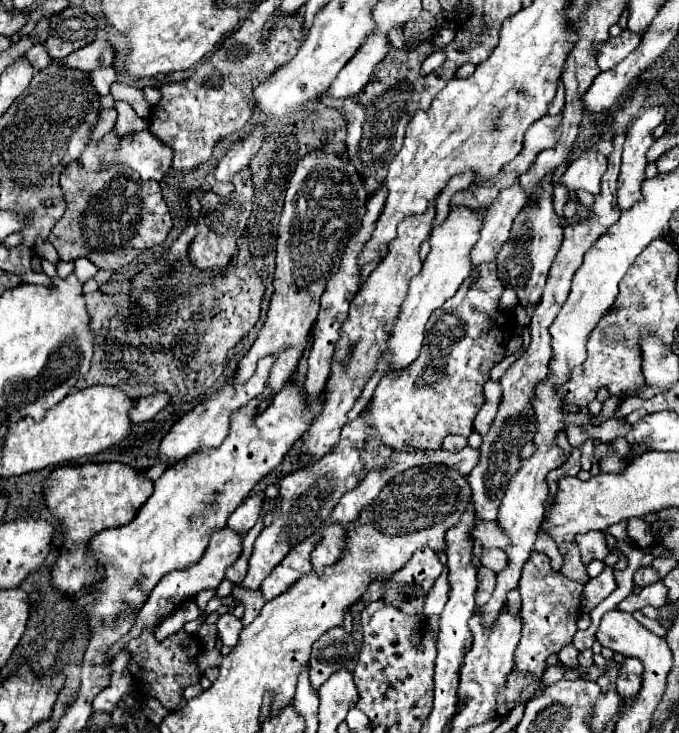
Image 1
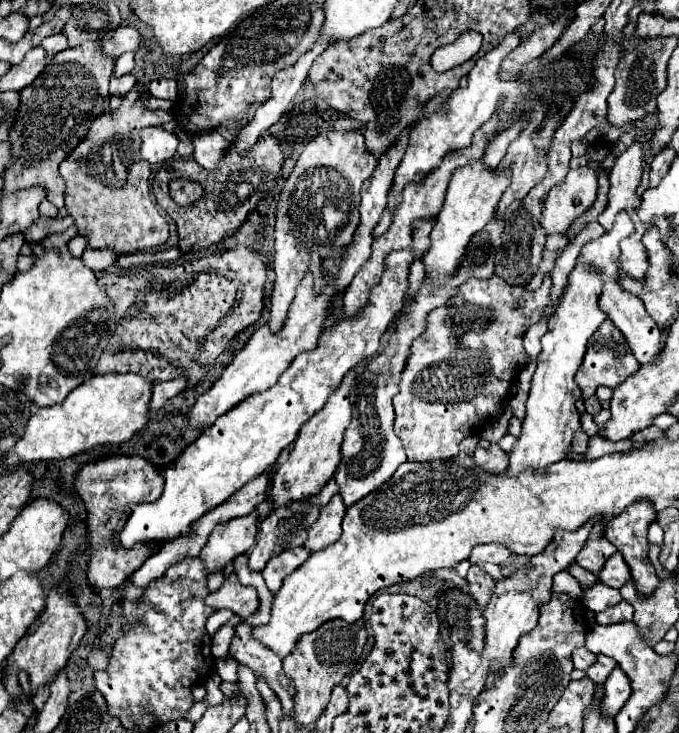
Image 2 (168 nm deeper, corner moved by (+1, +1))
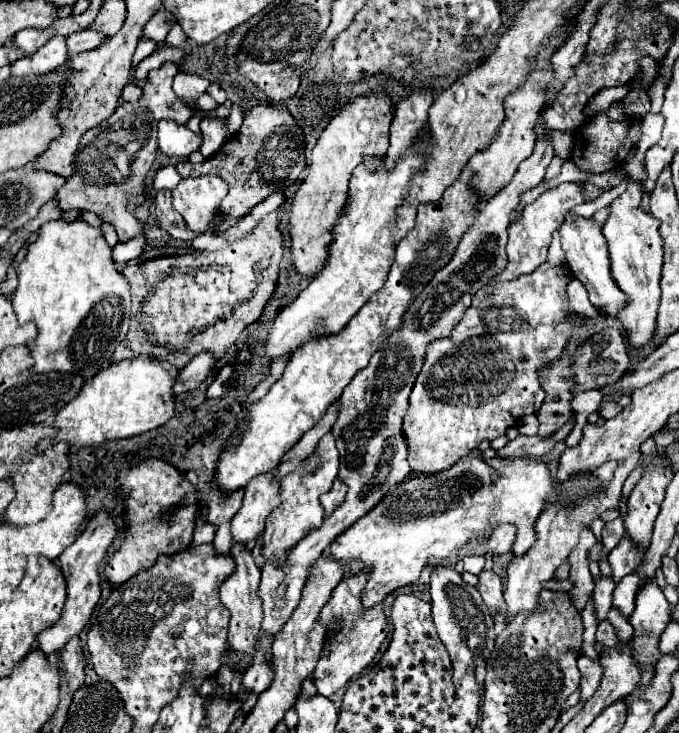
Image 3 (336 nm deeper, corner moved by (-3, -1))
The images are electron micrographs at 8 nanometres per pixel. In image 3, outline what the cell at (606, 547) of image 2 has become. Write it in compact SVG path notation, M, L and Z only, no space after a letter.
M598 575L594 577L594 593L592 593L592 599L594 599L594 605L596 605L596 615L598 615L598 621L604 621L606 619L606 613L612 605L612 591L614 591L616 583L612 577L608 575Z

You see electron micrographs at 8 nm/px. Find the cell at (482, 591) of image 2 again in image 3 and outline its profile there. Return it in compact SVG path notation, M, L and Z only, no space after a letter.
M482 571L478 575L478 591L496 623L502 623L506 617L506 603L502 597L502 581L494 571Z

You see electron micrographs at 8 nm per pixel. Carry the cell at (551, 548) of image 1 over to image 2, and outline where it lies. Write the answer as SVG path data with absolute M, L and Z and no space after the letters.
M566 570L554 576L552 591L566 593L574 599L582 599L583 597L583 589L580 584Z

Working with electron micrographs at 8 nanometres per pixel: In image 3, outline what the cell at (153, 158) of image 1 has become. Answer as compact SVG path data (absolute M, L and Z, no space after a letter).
M174 121L158 123L158 149L168 157L188 157L192 151L198 151L202 139L198 133L188 131L184 125Z

